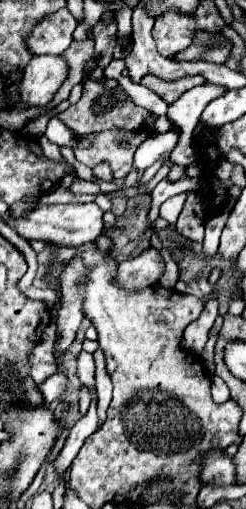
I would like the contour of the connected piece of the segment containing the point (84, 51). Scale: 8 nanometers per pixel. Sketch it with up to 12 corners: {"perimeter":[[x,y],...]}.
{"perimeter":[[76,42],[64,50],[70,66],[48,108],[68,100],[70,90],[82,82],[84,62],[94,54],[94,42]]}

